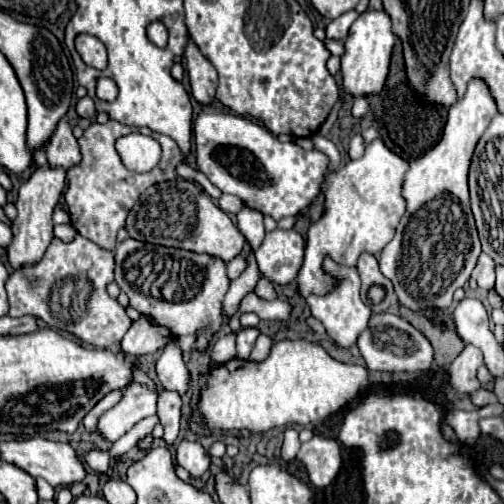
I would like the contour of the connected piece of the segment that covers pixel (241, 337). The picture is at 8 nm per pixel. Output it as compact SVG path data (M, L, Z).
M241 329L237 333L237 359L249 359L249 353L255 345L255 339L261 335L259 329Z

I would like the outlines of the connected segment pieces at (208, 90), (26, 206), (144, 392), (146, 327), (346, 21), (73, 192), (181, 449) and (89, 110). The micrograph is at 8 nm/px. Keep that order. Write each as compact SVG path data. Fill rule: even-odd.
M187 39L183 57L185 57L187 73L189 73L191 95L199 103L209 105L215 99L215 89L217 89L217 71L215 71L215 67L205 59L205 55L199 51L199 47L191 39Z
M35 149L33 151L33 161L35 161L35 171L29 177L29 181L25 181L19 187L19 197L17 197L17 219L13 221L13 243L7 247L7 255L9 255L9 263L17 269L29 263L37 263L45 249L49 247L51 239L53 239L53 209L61 199L63 187L65 187L65 177L63 177L63 169L61 167L51 167L43 149Z
M131 383L125 389L121 403L105 411L99 419L99 431L111 443L125 435L135 423L157 413L157 391L141 383Z
M141 317L139 321L133 321L129 331L121 339L121 349L131 357L141 357L165 347L169 339L171 335L169 331L165 331L165 327L153 323L153 319L149 317Z
M349 11L349 13L343 13L341 17L333 19L333 21L327 25L327 29L325 29L327 37L329 37L329 39L345 39L347 33L349 33L349 27L351 27L351 23L357 19L357 15L359 15L357 11Z
M107 121L105 125L101 123L93 123L89 129L85 129L83 137L79 139L79 147L81 147L81 161L73 167L69 167L67 171L67 191L65 191L65 203L71 215L71 225L75 227L75 231L83 237L87 237L89 241L97 243L99 247L105 247L107 251L113 251L117 245L117 231L125 225L127 213L133 209L135 201L139 199L139 195L155 185L155 183L163 183L163 181L171 181L175 179L175 169L177 165L181 165L185 161L183 151L179 149L179 145L161 133L155 133L147 127L127 127L121 125L117 121ZM133 131L139 131L143 135L151 135L159 141L163 155L157 167L153 167L147 173L133 173L129 171L117 149L115 149L115 141L123 135L129 135Z
M183 439L177 447L177 463L181 467L185 467L193 477L201 477L209 465L211 465L211 457L207 453L207 449L199 443L199 441L189 441L189 439Z
M83 97L83 99L79 99L79 103L77 103L77 113L79 113L79 117L95 119L97 111L95 111L95 103L93 103L93 99L91 99L91 97Z

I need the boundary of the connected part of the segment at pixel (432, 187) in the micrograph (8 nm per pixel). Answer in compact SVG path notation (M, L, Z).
M471 79L465 95L447 107L447 121L437 145L409 161L411 167L403 179L407 211L401 217L395 237L381 251L379 265L381 273L393 281L399 303L413 311L425 307L449 309L455 289L469 281L477 263L481 243L469 207L467 171L473 149L495 113L497 105L487 83Z

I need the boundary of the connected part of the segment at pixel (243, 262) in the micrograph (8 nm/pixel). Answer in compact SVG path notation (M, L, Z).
M241 253L241 255L237 255L235 259L231 259L231 261L227 263L229 279L237 279L237 277L243 273L245 267L247 267L247 253Z

